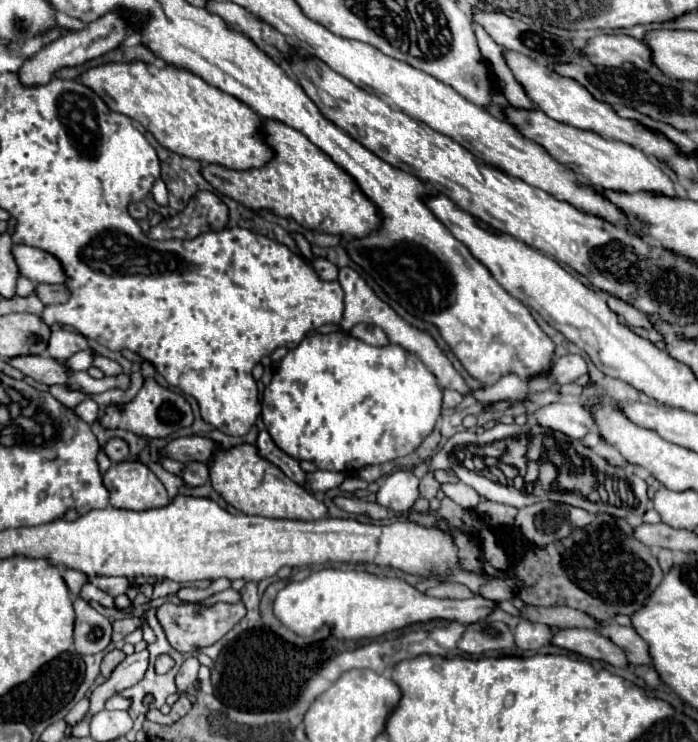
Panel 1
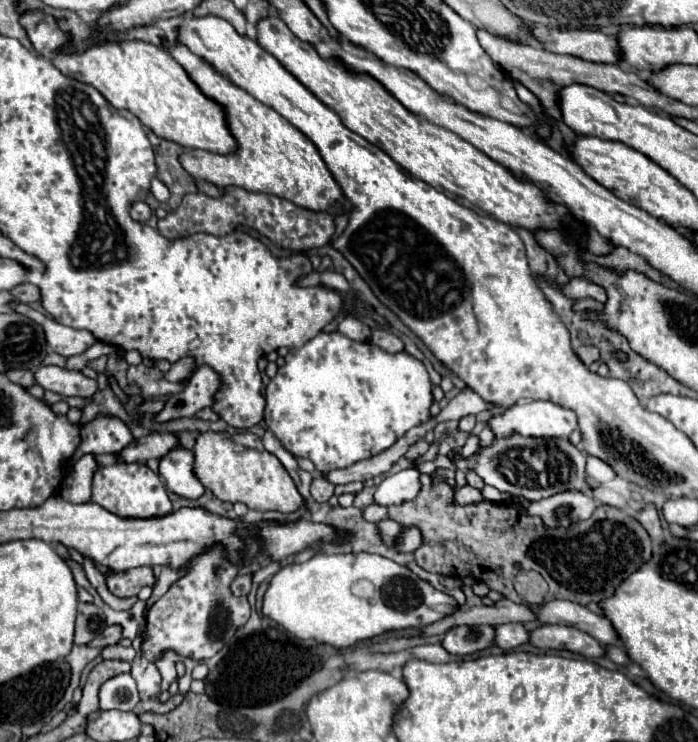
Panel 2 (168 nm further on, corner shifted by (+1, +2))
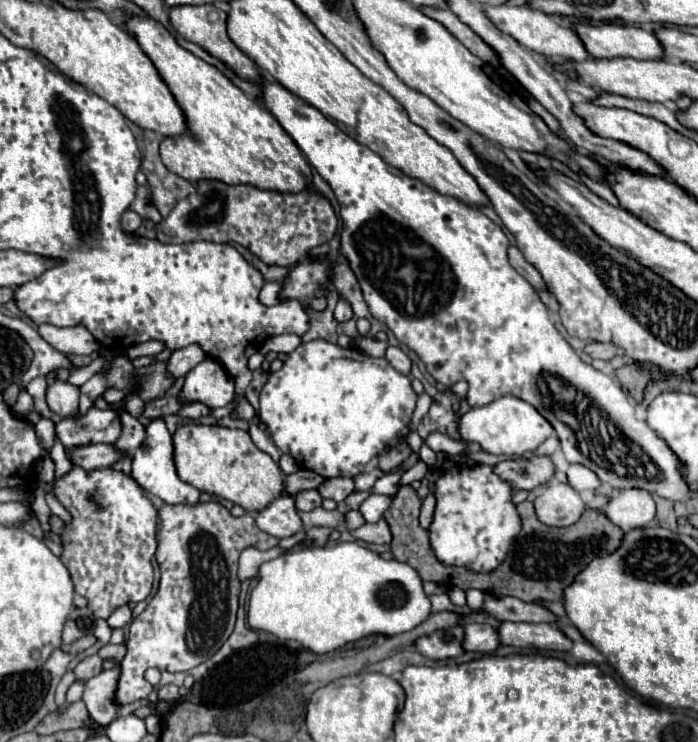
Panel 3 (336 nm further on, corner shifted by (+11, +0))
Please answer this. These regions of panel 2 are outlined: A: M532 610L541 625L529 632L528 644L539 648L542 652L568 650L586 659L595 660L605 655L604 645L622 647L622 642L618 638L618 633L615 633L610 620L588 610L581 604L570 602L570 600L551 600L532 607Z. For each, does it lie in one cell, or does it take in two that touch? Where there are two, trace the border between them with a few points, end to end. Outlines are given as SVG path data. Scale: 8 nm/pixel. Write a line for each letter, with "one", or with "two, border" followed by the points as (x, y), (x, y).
A: two, border (541, 625), (543, 623), (571, 625), (592, 635), (603, 645)

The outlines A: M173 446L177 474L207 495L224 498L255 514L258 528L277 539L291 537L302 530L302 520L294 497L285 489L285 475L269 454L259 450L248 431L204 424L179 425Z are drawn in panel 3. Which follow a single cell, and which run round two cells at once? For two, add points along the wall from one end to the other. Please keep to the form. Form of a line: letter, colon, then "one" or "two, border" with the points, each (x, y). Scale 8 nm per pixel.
A: two, border (284, 493), (281, 493), (255, 514)

